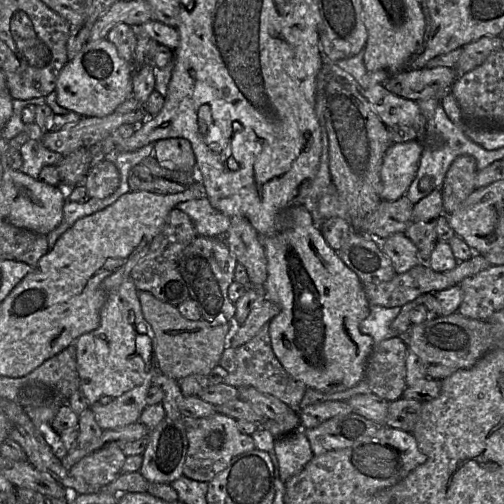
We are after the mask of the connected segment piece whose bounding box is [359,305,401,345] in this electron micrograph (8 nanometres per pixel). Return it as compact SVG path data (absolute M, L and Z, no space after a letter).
M370 305L370 314L360 322L359 329L363 334L368 334L377 345L385 339L396 336L391 328L391 323L399 314L401 307L385 308Z

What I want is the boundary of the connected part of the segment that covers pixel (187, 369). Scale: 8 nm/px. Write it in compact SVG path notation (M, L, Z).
M138 291L138 296L143 316L154 332L153 348L157 359L157 368L163 374L178 381L192 374L207 376L215 366L219 365L221 355L228 346L229 338L234 331L234 322L212 324L203 319L189 320L179 312L177 306L162 302L147 291Z

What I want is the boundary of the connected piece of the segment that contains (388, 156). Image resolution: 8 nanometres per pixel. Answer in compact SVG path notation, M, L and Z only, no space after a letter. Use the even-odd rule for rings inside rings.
M419 140L391 143L387 149L381 170L381 198L395 201L406 194L414 180L424 143Z

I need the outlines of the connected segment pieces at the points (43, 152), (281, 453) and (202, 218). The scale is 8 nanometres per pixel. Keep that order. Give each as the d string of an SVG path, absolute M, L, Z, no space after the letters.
M30 138L21 148L23 158L21 171L32 178L39 179L41 169L47 165L57 166L63 156L46 148L41 140Z
M301 429L276 438L273 450L279 462L279 477L284 483L298 474L314 456Z
M206 195L180 202L176 207L190 217L197 235L221 237L229 229L231 217L215 209Z

